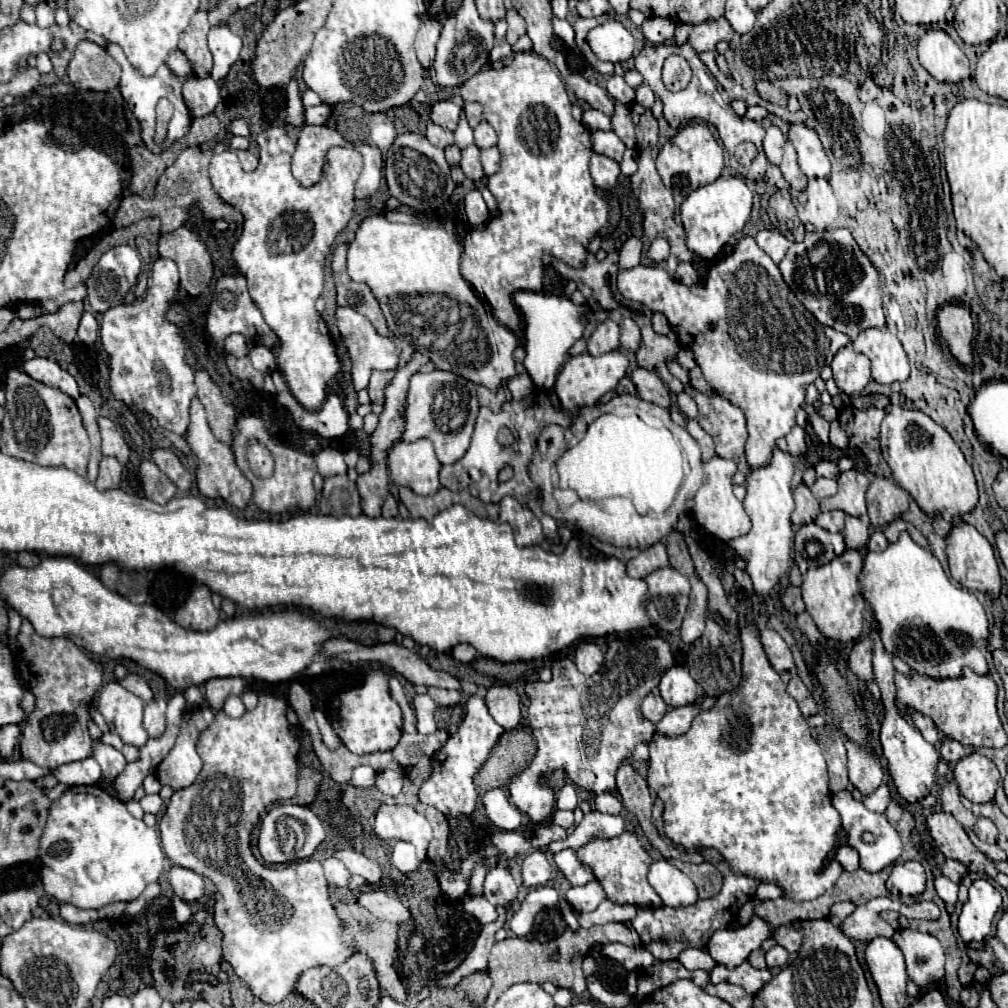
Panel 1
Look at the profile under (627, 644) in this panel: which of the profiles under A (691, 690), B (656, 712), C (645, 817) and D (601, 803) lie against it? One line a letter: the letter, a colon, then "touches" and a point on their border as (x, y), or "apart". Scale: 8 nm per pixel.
A: touches (660, 679)
B: touches (641, 712)
C: touches (615, 775)
D: touches (603, 792)

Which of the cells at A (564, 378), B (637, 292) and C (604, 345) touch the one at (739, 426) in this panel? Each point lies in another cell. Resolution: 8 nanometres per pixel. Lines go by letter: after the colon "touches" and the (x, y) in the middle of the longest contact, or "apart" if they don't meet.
A: apart
B: touches (745, 423)
C: apart

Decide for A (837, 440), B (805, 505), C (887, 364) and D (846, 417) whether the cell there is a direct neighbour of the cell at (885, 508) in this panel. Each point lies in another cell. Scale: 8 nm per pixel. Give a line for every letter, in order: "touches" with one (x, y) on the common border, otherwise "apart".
A: apart
B: apart
C: apart
D: touches (882, 477)

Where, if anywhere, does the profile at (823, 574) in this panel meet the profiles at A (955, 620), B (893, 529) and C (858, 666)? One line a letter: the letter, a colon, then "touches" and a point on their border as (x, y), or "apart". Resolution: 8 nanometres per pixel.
A: touches (860, 585)
B: apart
C: touches (856, 641)

